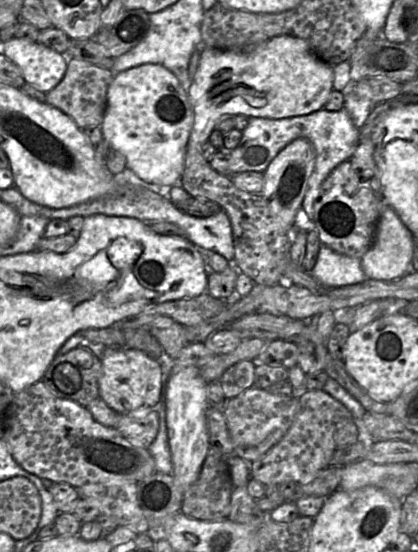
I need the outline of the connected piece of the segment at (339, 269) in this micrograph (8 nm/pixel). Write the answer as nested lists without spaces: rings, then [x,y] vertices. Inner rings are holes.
[[[324,244],[320,247],[318,260],[310,274],[326,289],[355,285],[367,280],[359,258],[339,254]]]

